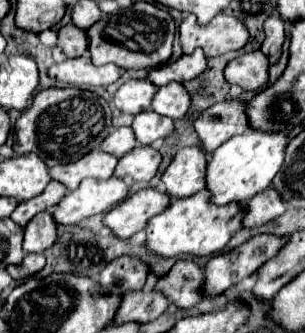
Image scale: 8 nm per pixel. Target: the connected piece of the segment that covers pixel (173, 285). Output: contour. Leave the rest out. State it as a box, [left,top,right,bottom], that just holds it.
[155,260,203,310]

